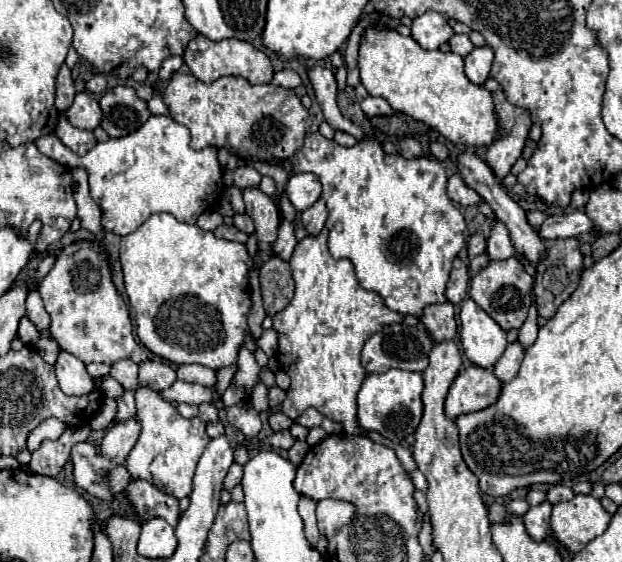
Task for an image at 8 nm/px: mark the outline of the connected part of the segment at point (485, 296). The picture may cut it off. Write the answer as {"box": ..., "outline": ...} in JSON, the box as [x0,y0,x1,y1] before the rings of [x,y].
{"box":[470,257,532,329],"outline":[[[508,257],[504,261],[490,261],[470,283],[470,297],[504,329],[520,329],[528,317],[532,305],[532,275],[526,273],[518,257]]]}

